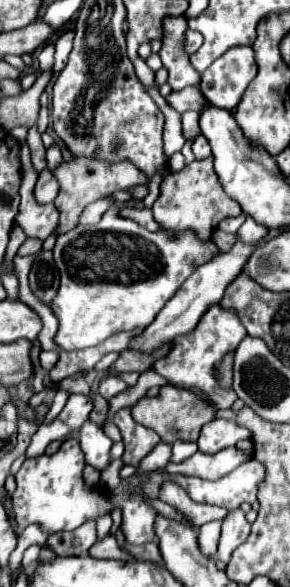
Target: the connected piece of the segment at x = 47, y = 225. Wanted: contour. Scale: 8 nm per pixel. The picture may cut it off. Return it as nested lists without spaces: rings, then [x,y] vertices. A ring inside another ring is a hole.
[[[26,142],[20,145],[21,172],[23,172],[23,182],[19,188],[20,205],[17,214],[17,224],[25,230],[27,236],[45,240],[47,236],[57,232],[57,220],[59,212],[55,210],[53,204],[37,204],[33,196],[33,188],[37,182],[37,172],[31,164],[29,158],[29,146]]]

